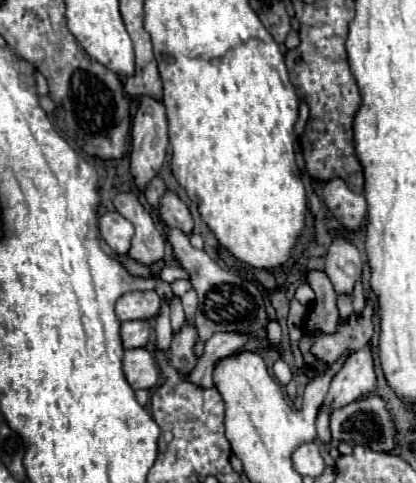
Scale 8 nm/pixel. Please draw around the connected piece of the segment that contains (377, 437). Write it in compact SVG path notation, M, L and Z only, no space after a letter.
M374 394L374 396L362 396L348 406L344 406L340 412L334 412L330 416L330 430L332 438L340 442L356 442L356 444L366 444L374 452L392 452L398 442L396 442L396 424L392 420L392 414L386 408L386 402Z

